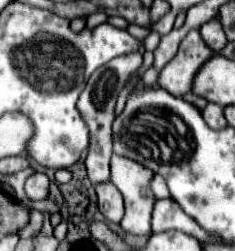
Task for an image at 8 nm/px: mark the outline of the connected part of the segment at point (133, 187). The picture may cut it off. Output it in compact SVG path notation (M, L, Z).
M112 154L111 181L125 197L125 217L121 227L131 235L149 235L155 197L149 191L153 172L129 158Z

